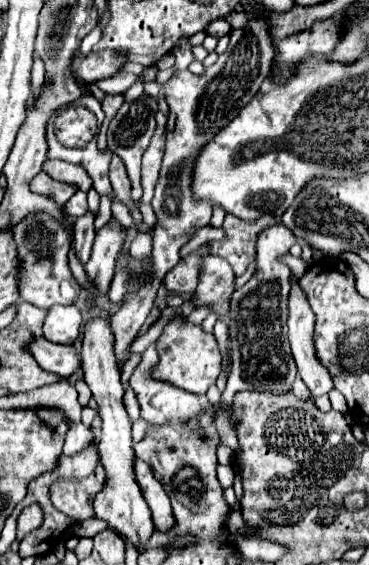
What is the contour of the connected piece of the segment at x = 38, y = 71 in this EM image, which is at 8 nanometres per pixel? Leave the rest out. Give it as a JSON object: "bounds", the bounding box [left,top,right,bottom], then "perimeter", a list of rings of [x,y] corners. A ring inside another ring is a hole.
{"bounds":[31,54,45,90],"perimeter":[[[37,54],[33,58],[35,58],[35,64],[33,64],[33,72],[31,72],[31,84],[33,84],[33,90],[35,90],[45,80],[45,66],[43,66],[43,62]]]}

